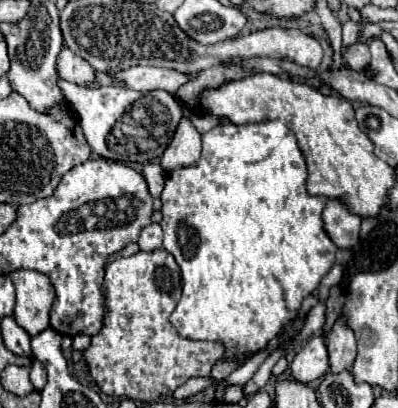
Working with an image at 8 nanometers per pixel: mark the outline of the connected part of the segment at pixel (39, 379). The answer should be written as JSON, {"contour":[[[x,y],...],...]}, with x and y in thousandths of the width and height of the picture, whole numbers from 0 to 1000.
{"contour":[[[83,882],[83,897],[78,897],[78,936],[83,936],[88,956],[108,956],[108,946],[118,936],[118,912],[108,907],[108,892],[98,882]]]}

